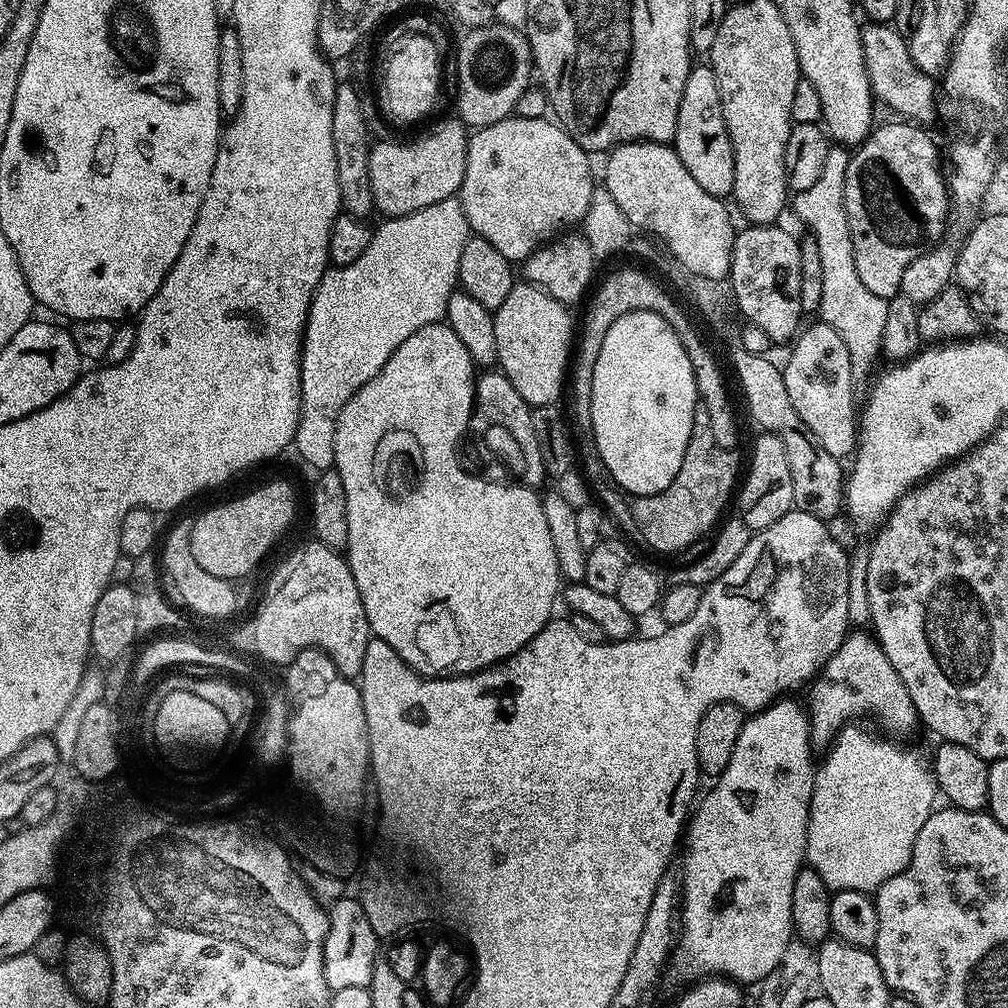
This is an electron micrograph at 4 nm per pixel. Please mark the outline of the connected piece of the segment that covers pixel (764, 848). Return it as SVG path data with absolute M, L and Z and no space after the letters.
M789 698L777 699L775 704L759 709L749 715L738 734L738 742L734 742L734 754L730 754L730 762L720 776L715 777L712 789L704 796L704 801L695 805L690 819L686 824L686 844L688 840L688 857L684 860L682 871L682 927L678 932L676 947L670 957L670 972L676 976L696 976L692 978L708 978L719 974L741 986L759 985L775 967L778 967L784 957L789 955L788 943L794 940L792 926L792 895L794 894L794 878L800 869L805 867L808 850L808 807L814 790L814 778L817 765L812 764L814 745L808 726L808 713L796 700Z

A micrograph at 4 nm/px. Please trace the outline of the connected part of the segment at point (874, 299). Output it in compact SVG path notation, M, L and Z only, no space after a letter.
M831 145L826 154L826 158L824 160L824 166L822 166L822 173L818 178L817 182L811 186L809 189L802 190L801 192L795 193L791 197L790 200L790 208L791 211L796 211L796 216L801 220L802 223L805 224L806 227L809 228L810 231L810 239L814 242L818 242L818 255L820 255L820 261L822 262L822 302L820 303L820 310L818 313L819 319L823 321L823 323L828 324L834 330L838 330L838 334L842 338L842 342L846 342L846 351L850 354L850 374L852 375L852 394L853 397L860 398L867 393L870 387L870 375L868 374L872 370L872 359L875 358L881 353L880 343L882 342L882 330L886 330L886 310L888 309L888 301L883 300L882 298L878 298L878 294L870 294L870 289L862 283L862 278L858 275L858 266L854 266L854 242L850 238L850 222L846 218L846 202L844 201L844 190L845 190L845 178L846 178L846 170L849 168L849 162L851 160L851 153L847 147L843 145Z

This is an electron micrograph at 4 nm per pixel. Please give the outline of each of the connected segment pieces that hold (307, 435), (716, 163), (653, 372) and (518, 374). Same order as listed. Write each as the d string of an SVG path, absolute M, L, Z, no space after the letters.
M459 199L434 202L434 206L383 222L385 224L375 225L370 246L366 246L362 258L357 258L350 266L332 266L325 271L310 302L304 343L300 346L300 421L296 427L294 452L315 470L328 470L336 463L334 430L342 406L386 366L390 354L394 354L410 334L445 319L446 306L458 288L462 250L466 250L470 235Z
M710 66L693 67L682 90L682 102L678 102L678 126L671 143L676 149L682 166L690 170L694 182L706 190L706 194L728 198L734 186L734 150L730 134L726 130L726 118L722 114L722 98L718 90L718 78Z
M634 310L622 314L606 330L598 362L594 362L590 440L607 475L609 472L612 482L629 497L656 495L678 474L698 403L693 378L690 358L662 314Z
M527 282L513 283L502 306L494 309L494 342L498 342L499 371L510 378L514 390L522 394L527 404L555 405L556 399L565 395L570 353L574 348L574 328L572 332L572 316L568 312L571 311L553 296Z

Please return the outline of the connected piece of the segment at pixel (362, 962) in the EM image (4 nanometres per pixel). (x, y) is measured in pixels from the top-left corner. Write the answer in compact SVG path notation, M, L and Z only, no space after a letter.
M343 898L331 906L324 939L324 973L329 989L337 992L349 986L368 987L374 974L374 962L378 959L379 943L381 941L374 926L370 926L370 918L366 918L366 910L359 899Z

